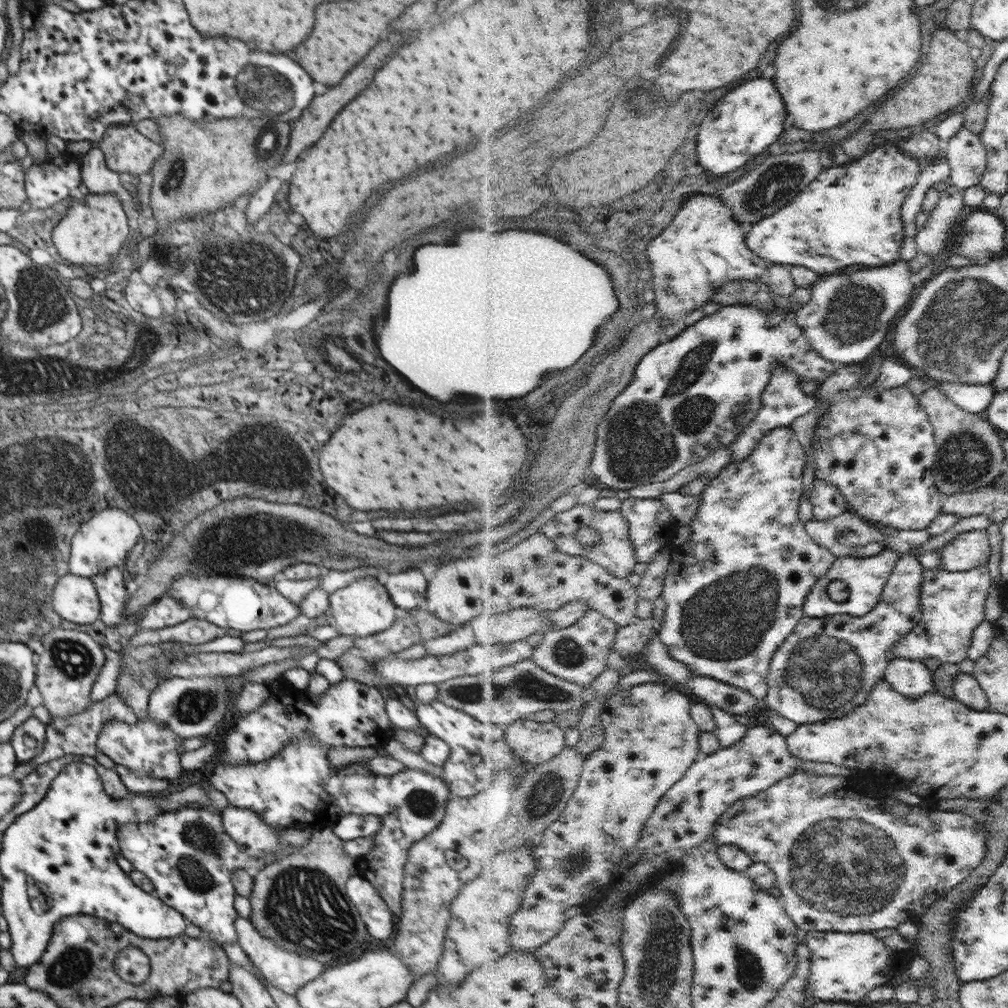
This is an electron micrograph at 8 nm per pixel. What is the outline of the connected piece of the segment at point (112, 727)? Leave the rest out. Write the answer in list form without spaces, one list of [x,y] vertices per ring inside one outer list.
[[[148,714],[144,720],[138,720],[136,724],[110,720],[98,734],[96,747],[116,765],[130,768],[130,771],[138,775],[170,780],[179,777],[184,771],[179,764],[180,756],[185,752],[182,747],[183,741],[184,739],[176,736],[166,724],[154,722]]]

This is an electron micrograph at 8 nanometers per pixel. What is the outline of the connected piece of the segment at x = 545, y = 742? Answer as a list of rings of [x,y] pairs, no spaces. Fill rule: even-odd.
[[[522,719],[507,726],[506,736],[524,767],[551,762],[569,748],[566,731],[556,720],[542,723]]]

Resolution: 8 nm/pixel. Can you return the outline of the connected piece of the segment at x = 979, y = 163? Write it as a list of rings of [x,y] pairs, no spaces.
[[[964,124],[949,141],[942,153],[950,169],[949,185],[965,191],[981,184],[983,173],[987,168],[987,153],[979,140]]]

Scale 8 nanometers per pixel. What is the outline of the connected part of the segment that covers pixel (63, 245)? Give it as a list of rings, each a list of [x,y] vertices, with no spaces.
[[[94,193],[76,199],[66,215],[57,218],[51,232],[50,244],[57,248],[58,254],[64,260],[72,262],[73,266],[110,264],[118,256],[124,240],[129,240],[133,236],[119,199],[116,194]]]

